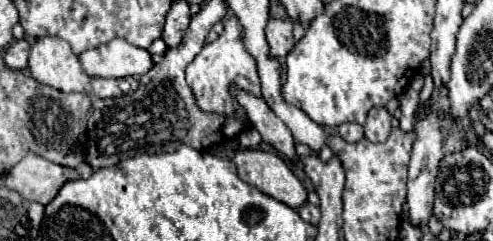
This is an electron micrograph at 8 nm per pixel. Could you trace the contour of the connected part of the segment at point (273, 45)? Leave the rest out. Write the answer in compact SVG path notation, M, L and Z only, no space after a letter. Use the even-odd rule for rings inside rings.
M270 19L266 25L266 39L270 45L270 55L274 59L284 59L296 43L292 37L292 21Z

